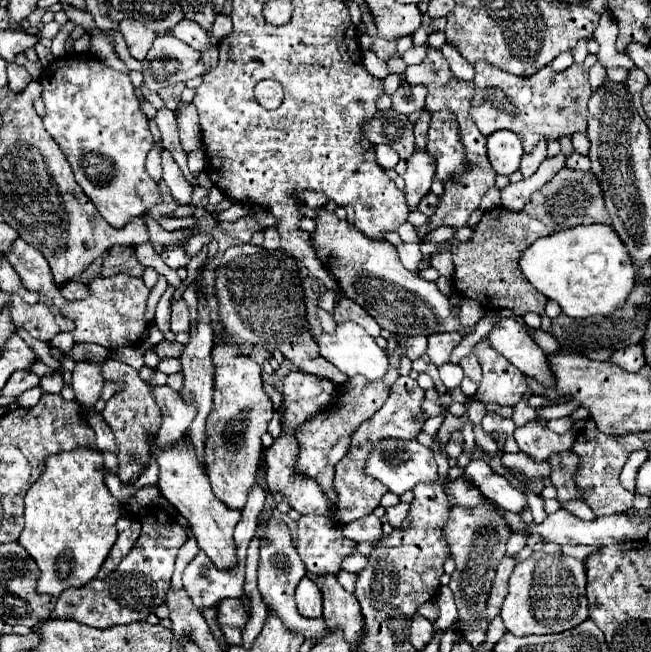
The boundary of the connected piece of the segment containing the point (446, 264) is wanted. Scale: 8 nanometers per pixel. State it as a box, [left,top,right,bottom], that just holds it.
[430,242,454,278]

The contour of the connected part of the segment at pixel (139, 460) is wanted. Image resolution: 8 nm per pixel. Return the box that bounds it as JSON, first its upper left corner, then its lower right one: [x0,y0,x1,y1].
[102,358,162,484]

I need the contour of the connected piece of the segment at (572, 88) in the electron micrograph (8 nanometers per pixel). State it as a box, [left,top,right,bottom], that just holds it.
[472,54,596,152]

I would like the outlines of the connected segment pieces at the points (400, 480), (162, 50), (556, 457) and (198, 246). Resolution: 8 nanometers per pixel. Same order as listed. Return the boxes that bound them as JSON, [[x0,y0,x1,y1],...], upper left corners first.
[[364,438,438,494],[142,34,208,92],[548,450,584,506],[186,232,212,256]]

